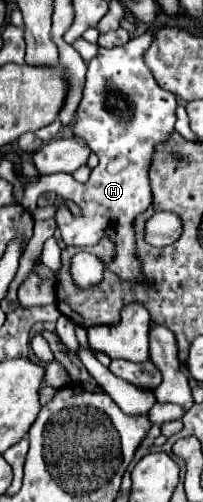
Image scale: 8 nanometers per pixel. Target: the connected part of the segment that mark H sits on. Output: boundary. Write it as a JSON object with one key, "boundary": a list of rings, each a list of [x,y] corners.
{"boundary":[[[146,32],[112,50],[100,48],[98,56],[88,64],[84,98],[78,106],[78,118],[72,130],[76,136],[84,138],[90,150],[98,156],[98,166],[92,170],[90,180],[78,184],[71,174],[42,175],[37,181],[24,185],[24,197],[20,203],[25,210],[33,212],[42,193],[56,192],[58,196],[70,198],[80,208],[80,220],[68,208],[56,212],[56,224],[66,246],[96,246],[102,236],[108,236],[116,246],[112,272],[122,282],[144,286],[150,282],[144,280],[142,262],[136,256],[134,220],[152,204],[148,178],[152,156],[156,146],[174,134],[176,122],[176,96],[162,90],[142,62],[142,54],[152,40],[154,34]]]}

